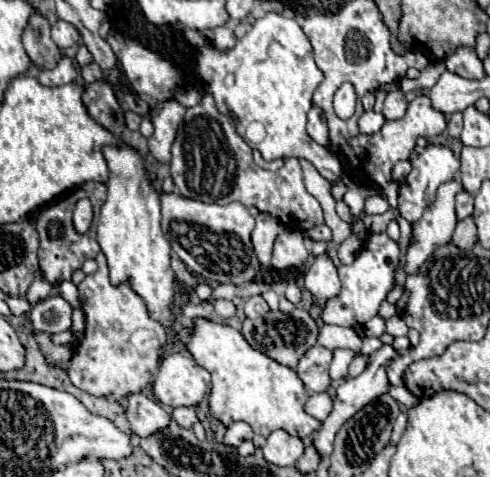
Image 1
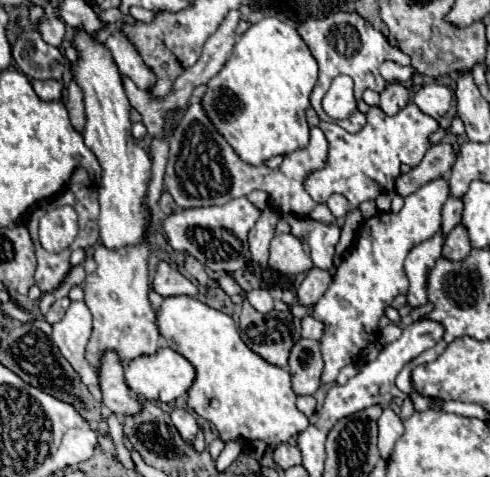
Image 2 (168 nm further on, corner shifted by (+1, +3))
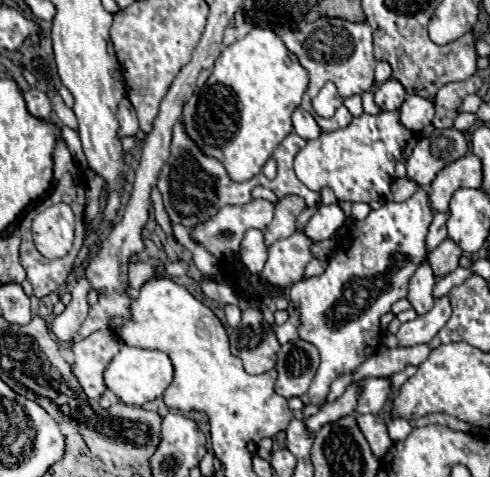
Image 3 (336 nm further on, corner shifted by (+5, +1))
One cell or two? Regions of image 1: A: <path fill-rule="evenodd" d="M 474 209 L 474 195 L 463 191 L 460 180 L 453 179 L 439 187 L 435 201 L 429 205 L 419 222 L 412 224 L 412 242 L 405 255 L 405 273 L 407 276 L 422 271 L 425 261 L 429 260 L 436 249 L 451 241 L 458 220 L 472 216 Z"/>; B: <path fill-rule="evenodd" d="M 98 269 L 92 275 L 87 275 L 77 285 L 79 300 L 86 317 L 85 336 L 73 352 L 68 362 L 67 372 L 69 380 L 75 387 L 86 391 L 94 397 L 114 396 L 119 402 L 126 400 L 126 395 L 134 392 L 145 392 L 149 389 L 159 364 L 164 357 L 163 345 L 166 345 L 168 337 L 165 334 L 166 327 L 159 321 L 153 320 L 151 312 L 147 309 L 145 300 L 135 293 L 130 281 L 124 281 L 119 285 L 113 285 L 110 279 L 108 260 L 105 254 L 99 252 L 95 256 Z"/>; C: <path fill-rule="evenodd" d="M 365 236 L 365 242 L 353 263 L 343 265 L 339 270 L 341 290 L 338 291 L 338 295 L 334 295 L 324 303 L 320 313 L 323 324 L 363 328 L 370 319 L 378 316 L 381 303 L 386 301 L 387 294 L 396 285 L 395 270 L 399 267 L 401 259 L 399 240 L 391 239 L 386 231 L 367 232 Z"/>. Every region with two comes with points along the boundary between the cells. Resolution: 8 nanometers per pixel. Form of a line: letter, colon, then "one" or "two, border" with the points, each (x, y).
A: two, border (462, 191), (454, 197), (454, 214), (457, 220)
B: one
C: one

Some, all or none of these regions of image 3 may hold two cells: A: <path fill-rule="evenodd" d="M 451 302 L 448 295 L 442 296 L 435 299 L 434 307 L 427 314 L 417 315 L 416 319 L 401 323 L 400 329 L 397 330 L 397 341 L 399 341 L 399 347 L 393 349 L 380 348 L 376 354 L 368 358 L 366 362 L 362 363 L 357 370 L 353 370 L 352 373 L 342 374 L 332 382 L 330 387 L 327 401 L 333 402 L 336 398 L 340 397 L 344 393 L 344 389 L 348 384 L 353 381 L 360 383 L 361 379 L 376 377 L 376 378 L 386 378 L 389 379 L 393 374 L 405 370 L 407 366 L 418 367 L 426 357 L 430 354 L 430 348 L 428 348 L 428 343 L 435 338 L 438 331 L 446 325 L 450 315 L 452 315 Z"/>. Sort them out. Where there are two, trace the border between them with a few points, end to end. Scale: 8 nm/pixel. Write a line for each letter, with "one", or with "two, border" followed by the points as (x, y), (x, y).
A: two, border (427, 344), (420, 343), (399, 347)

